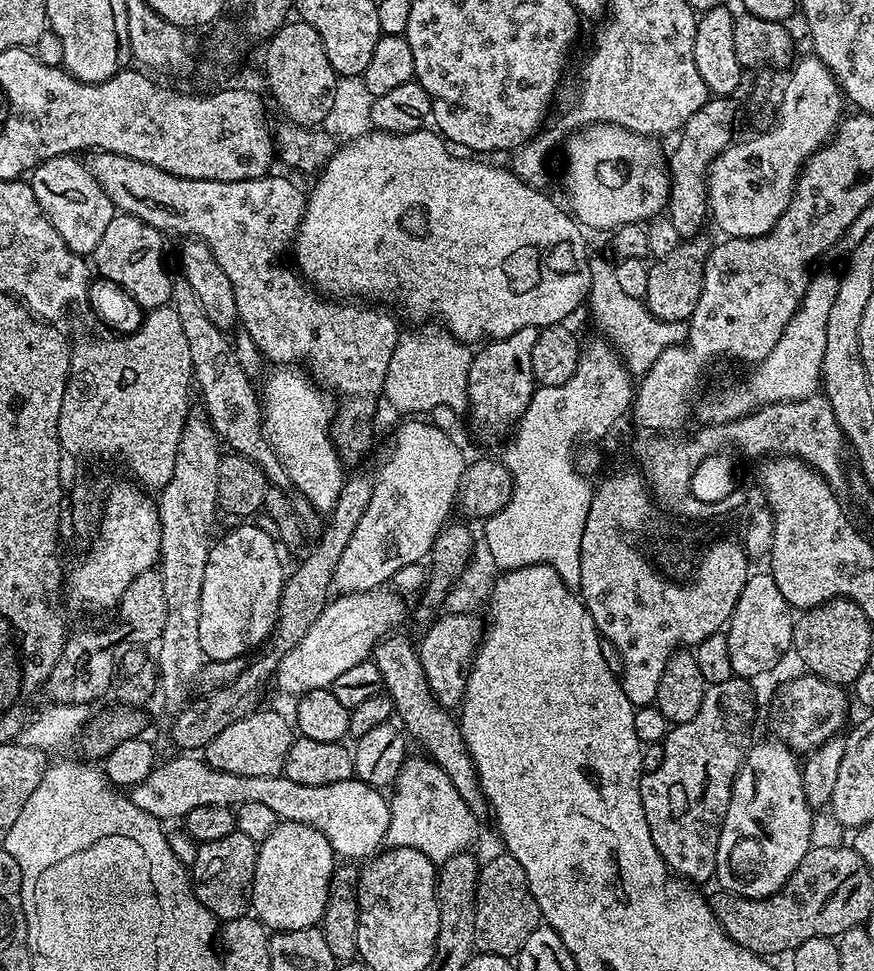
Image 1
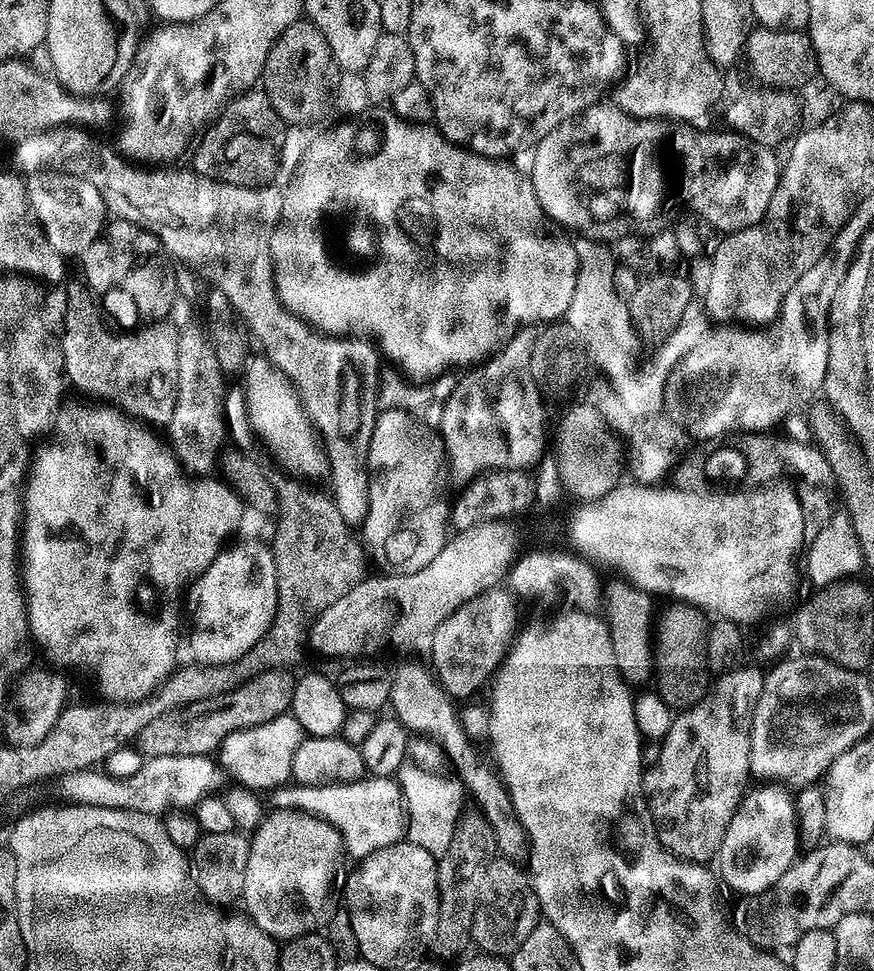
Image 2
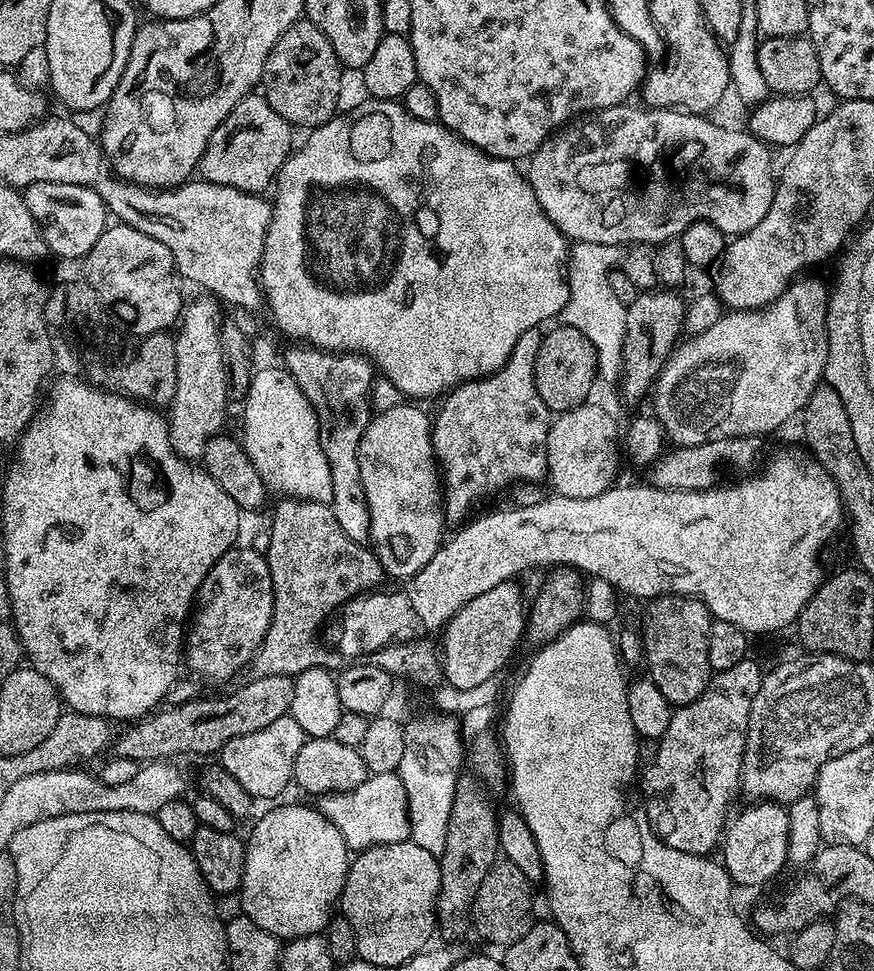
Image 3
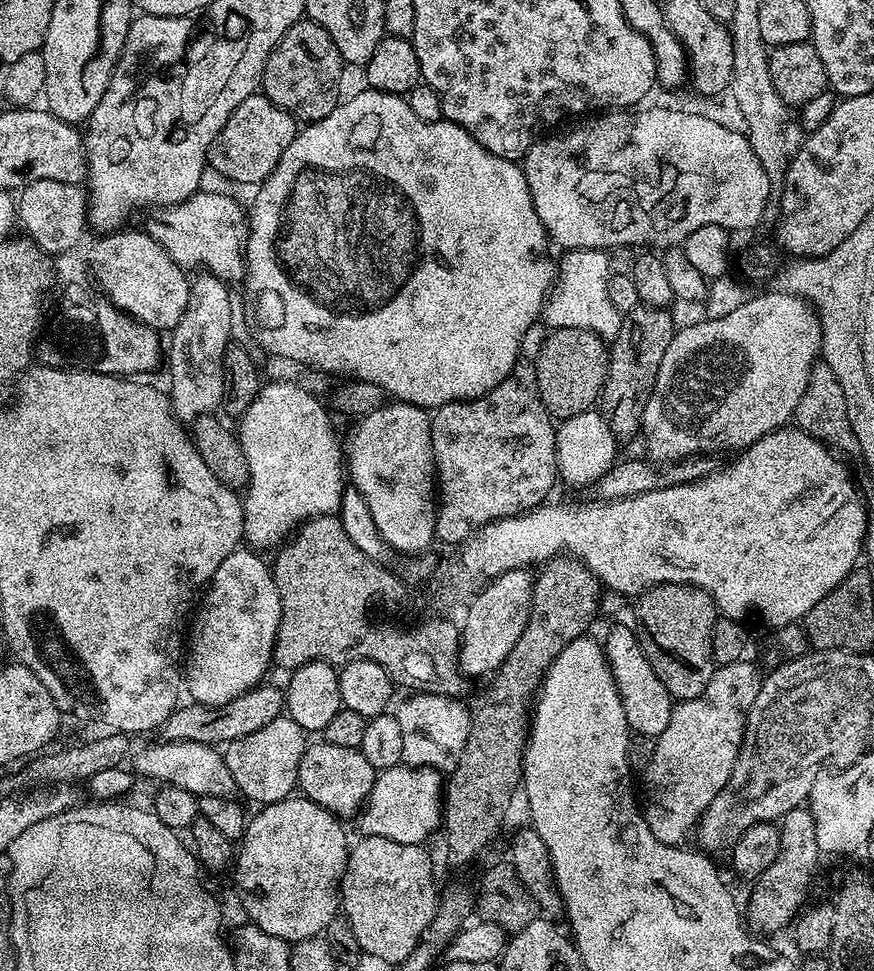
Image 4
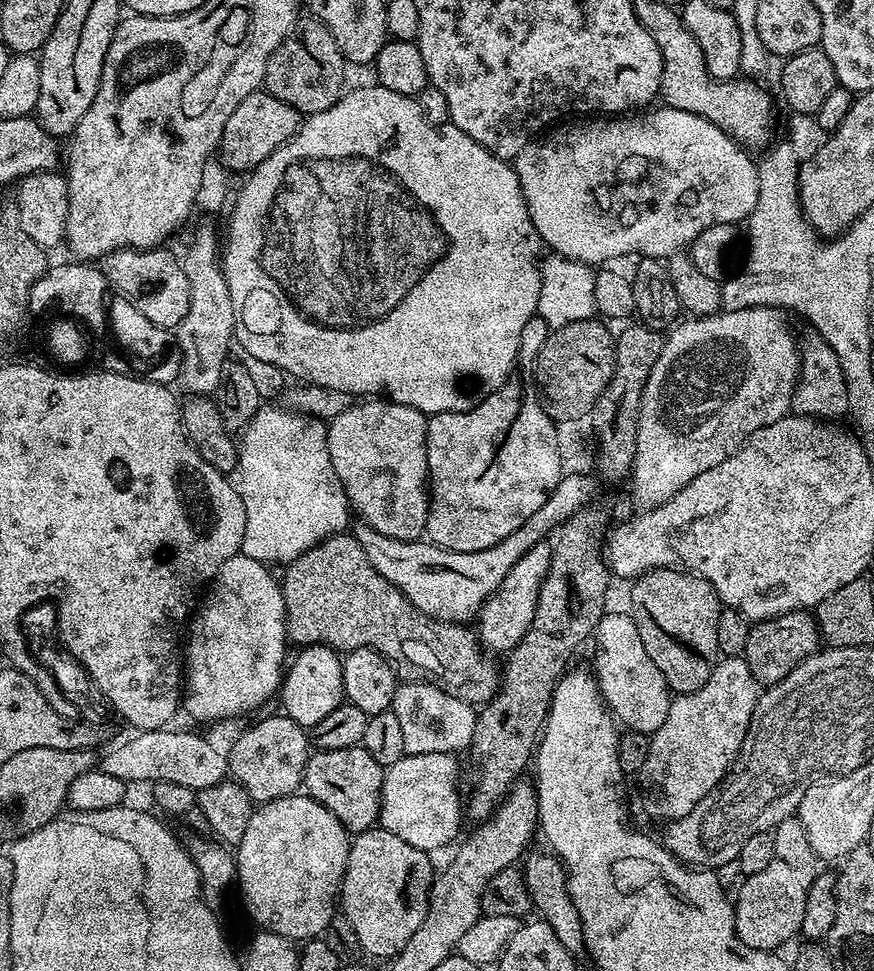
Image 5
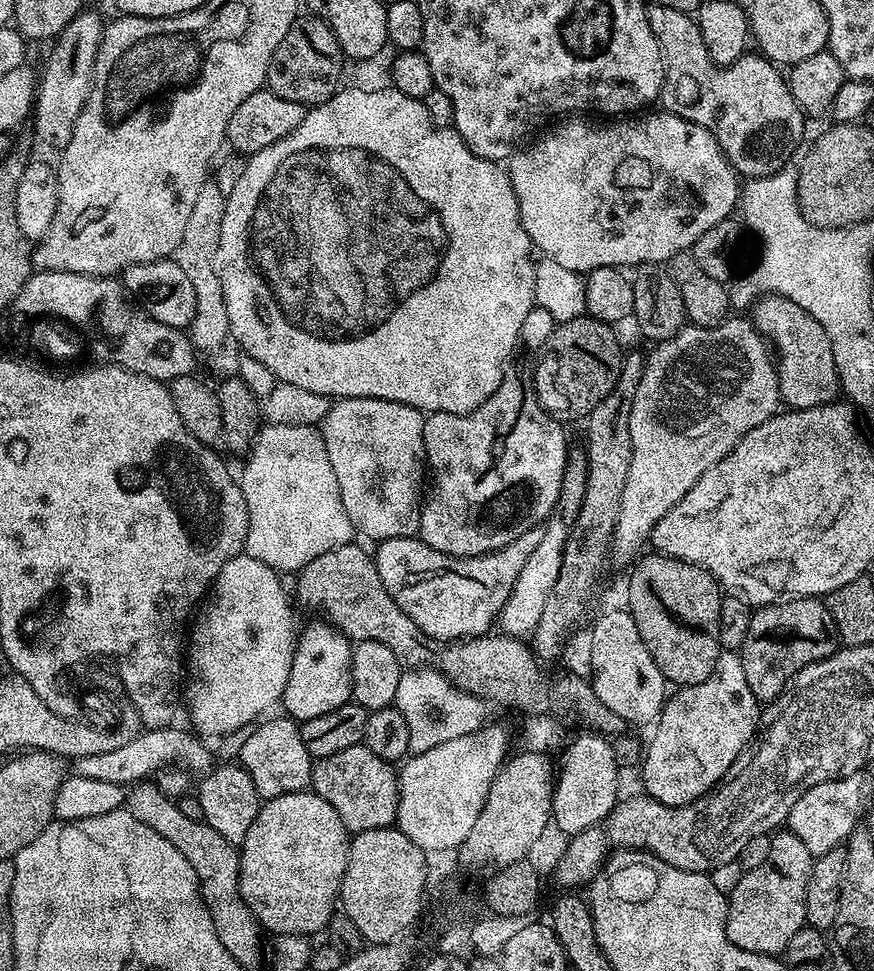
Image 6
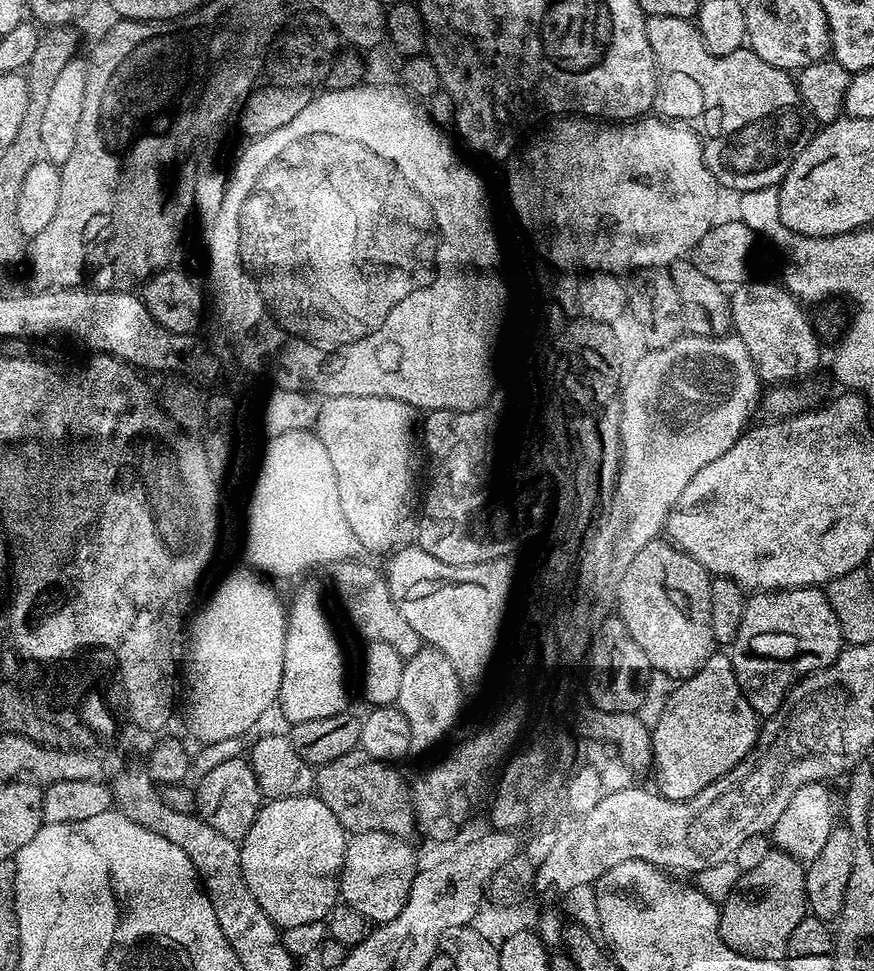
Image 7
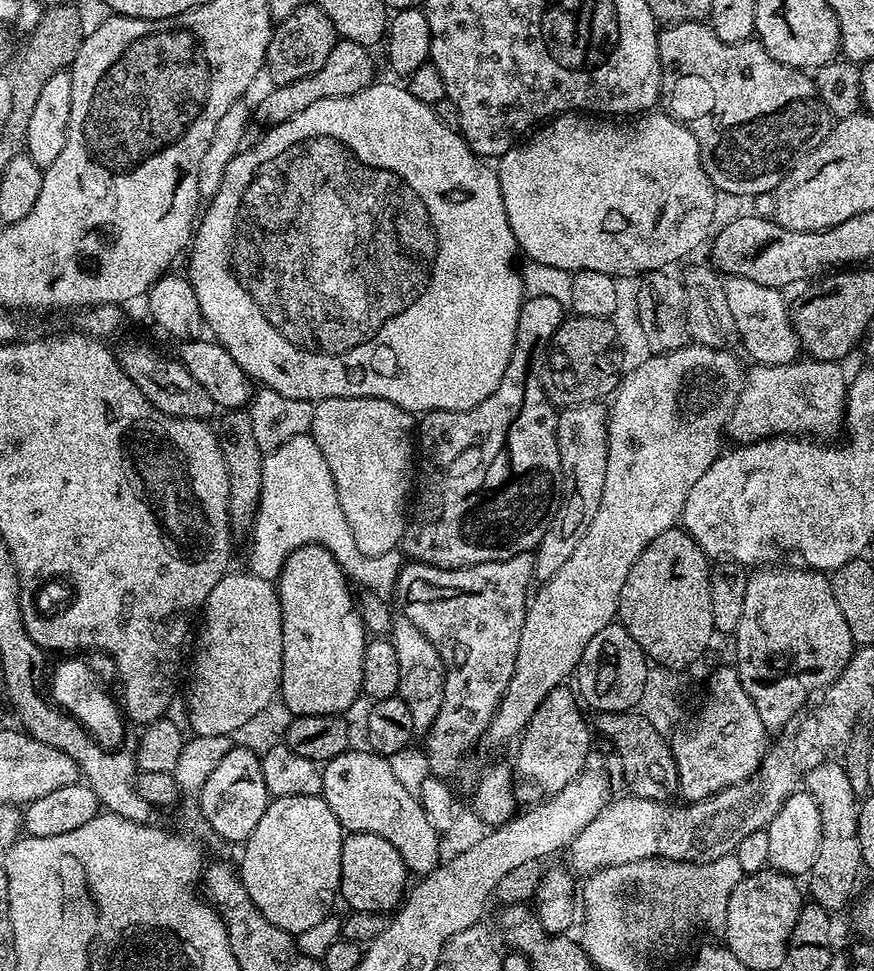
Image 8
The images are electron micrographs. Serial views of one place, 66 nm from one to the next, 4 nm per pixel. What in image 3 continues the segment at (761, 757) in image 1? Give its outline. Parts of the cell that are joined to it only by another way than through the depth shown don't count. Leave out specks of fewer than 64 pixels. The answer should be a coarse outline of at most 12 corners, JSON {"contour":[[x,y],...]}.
{"contour":[[756,802],[722,836],[736,886],[764,884],[788,864],[787,807]]}

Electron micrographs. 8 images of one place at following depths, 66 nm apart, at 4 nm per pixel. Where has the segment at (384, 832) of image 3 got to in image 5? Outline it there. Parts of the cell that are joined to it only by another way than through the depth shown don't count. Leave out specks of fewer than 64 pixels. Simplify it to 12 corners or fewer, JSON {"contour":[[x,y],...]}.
{"contour":[[450,752],[387,765],[379,827],[429,854],[461,835]]}

